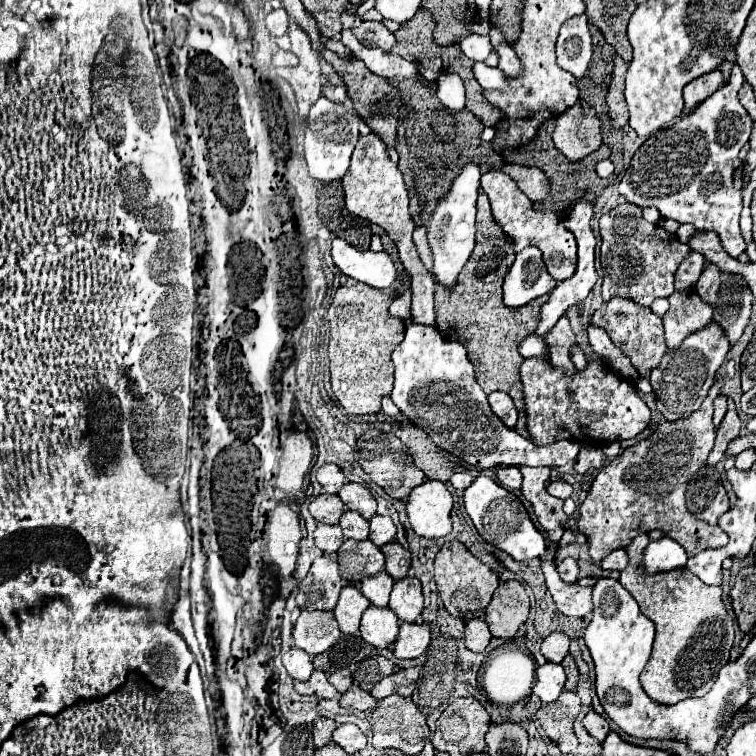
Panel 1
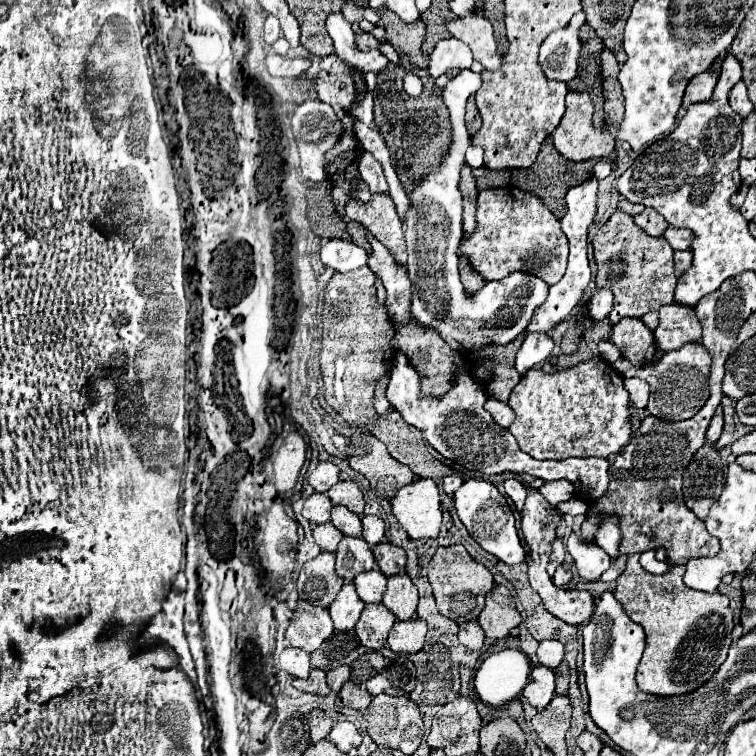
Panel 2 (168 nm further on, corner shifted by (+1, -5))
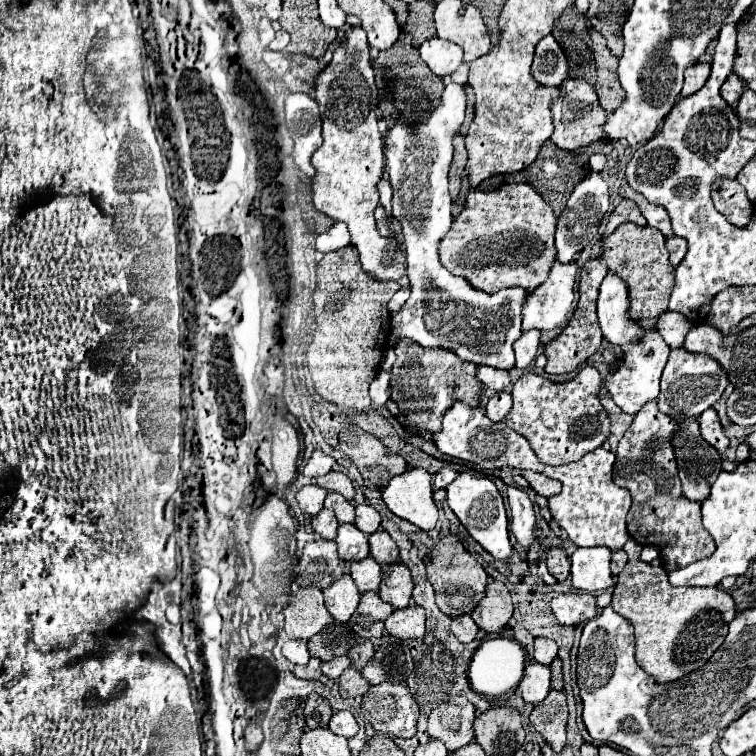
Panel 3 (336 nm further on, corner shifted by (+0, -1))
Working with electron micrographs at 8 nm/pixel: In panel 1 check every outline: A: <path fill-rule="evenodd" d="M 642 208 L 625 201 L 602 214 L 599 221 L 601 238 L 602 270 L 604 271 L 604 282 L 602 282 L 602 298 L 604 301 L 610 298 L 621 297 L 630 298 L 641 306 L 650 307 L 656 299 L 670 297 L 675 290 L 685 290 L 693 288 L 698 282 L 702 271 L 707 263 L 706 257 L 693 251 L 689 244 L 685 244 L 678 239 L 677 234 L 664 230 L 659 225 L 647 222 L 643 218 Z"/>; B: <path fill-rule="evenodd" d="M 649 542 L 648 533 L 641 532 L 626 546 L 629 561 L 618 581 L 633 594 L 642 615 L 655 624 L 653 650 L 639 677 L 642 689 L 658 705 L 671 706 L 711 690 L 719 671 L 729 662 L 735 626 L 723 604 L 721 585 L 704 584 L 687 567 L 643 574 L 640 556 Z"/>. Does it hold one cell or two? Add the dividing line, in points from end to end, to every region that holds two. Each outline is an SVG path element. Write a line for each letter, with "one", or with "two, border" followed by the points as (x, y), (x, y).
A: two, border (692, 250), (677, 266), (674, 277), (675, 289)
B: one

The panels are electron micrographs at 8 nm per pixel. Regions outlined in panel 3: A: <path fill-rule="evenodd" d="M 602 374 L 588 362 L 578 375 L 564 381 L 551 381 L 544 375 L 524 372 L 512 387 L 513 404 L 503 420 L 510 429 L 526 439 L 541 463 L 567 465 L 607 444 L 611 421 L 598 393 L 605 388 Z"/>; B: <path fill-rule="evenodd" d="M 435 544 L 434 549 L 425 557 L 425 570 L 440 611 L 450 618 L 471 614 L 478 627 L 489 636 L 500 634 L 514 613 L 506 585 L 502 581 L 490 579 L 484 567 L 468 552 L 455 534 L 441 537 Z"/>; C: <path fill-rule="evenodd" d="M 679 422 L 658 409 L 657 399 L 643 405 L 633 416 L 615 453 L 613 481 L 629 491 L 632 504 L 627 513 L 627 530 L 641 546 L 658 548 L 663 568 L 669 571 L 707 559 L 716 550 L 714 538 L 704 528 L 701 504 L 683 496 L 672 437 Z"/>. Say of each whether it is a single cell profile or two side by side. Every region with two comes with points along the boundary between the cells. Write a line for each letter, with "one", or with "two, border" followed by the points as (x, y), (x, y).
A: one
B: two, border (490, 579), (485, 586), (485, 594), (471, 613)
C: one

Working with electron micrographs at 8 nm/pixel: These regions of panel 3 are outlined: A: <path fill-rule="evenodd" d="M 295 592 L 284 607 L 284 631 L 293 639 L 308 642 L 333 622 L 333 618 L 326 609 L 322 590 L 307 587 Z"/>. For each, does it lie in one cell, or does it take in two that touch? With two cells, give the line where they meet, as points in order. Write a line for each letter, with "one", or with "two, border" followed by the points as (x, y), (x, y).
A: one

